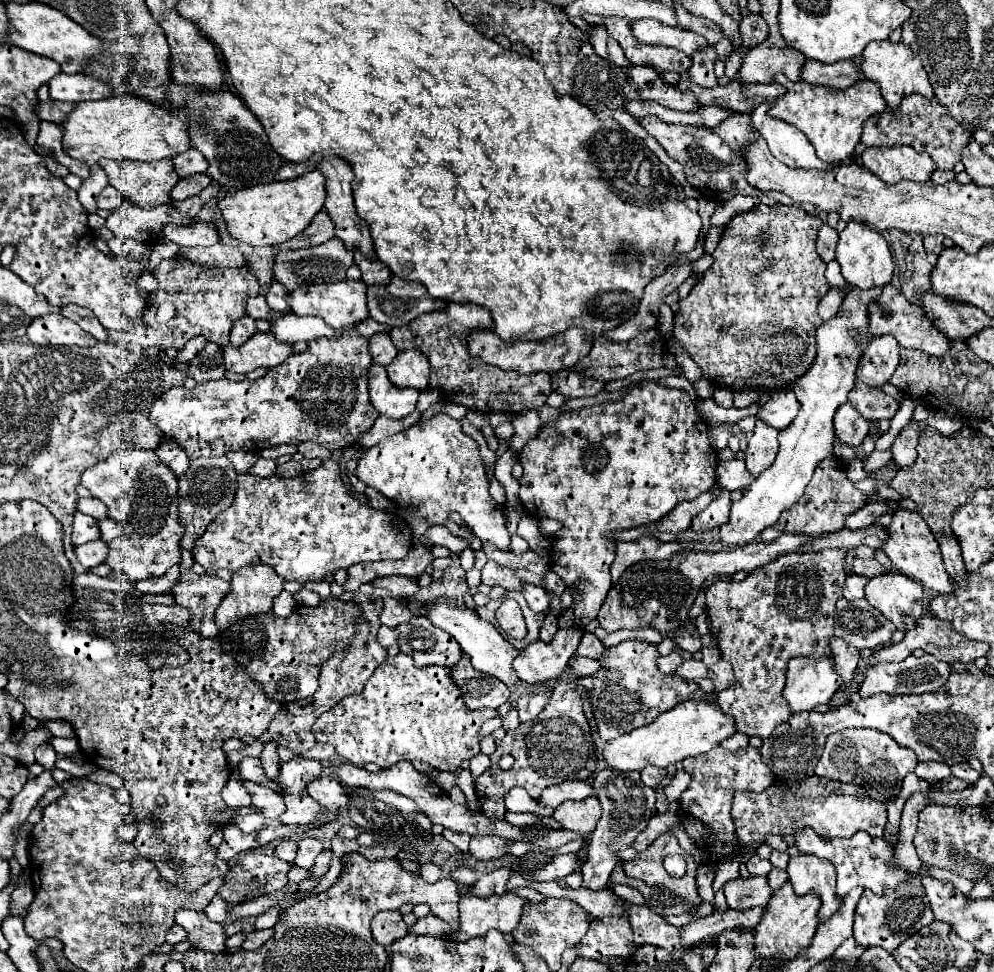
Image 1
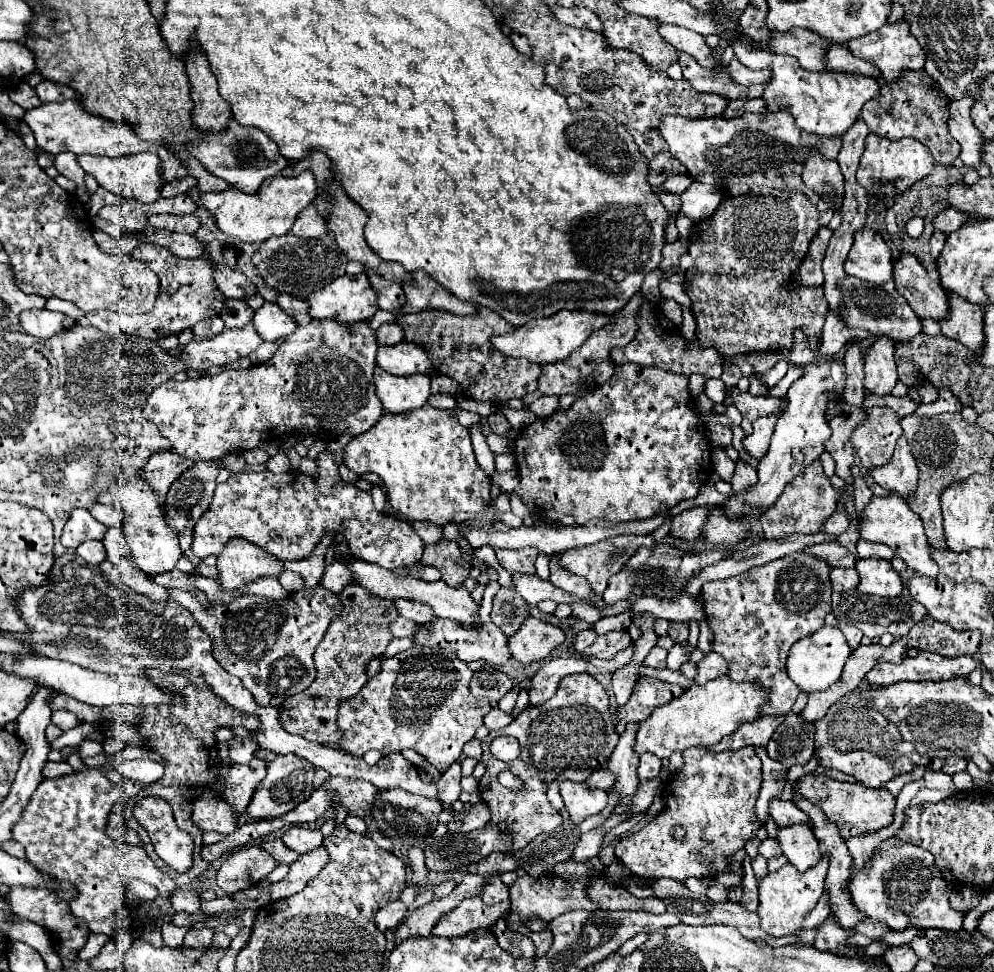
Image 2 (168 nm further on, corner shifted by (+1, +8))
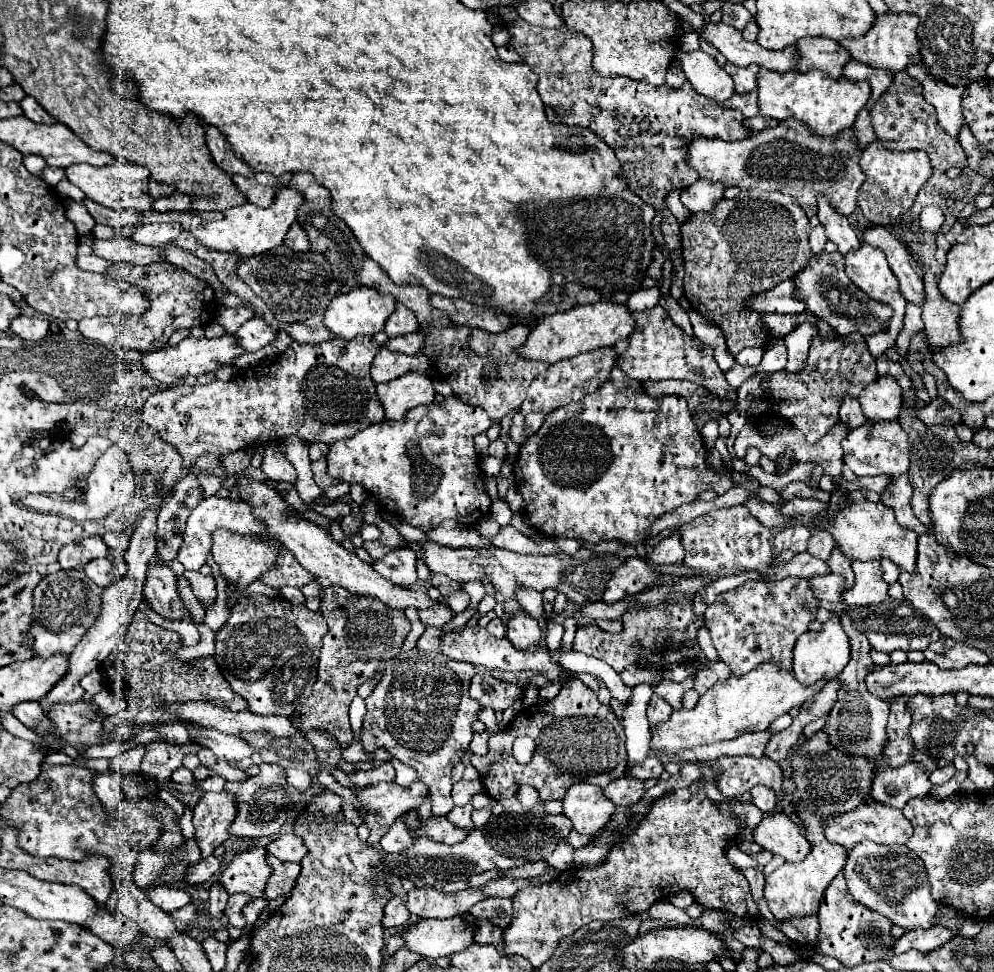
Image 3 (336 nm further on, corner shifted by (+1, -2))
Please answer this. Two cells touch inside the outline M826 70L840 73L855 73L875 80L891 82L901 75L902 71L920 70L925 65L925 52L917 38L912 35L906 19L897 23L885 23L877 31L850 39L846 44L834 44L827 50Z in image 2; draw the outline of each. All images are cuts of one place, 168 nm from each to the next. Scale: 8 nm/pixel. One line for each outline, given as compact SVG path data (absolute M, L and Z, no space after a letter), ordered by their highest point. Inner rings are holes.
M906 19L897 20L897 23L885 23L877 31L850 39L846 43L849 51L868 63L873 63L881 71L881 81L891 82L901 75L902 71L920 70L925 65L925 52L917 38L912 35Z
M834 44L827 50L826 70L840 73L855 73L875 80L881 81L881 71L873 63L868 63L864 59L858 59L851 51L847 44Z

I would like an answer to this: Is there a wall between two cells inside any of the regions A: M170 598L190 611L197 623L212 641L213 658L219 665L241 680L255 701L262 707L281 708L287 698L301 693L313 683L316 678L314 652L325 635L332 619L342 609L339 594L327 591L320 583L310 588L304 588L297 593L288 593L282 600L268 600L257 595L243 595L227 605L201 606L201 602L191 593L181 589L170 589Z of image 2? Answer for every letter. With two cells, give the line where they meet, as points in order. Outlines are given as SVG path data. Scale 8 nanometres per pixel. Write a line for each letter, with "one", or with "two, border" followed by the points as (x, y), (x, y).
A: one

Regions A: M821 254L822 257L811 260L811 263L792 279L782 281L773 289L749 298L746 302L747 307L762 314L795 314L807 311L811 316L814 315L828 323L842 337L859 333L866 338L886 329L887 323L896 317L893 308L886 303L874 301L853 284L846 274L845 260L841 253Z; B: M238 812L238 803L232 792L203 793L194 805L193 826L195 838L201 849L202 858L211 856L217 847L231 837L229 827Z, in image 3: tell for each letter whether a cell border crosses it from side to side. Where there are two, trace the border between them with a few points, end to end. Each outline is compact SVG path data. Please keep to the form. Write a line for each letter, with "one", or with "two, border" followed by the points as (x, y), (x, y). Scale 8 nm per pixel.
A: two, border (792, 279), (795, 286), (793, 295), (804, 303), (806, 310)
B: one

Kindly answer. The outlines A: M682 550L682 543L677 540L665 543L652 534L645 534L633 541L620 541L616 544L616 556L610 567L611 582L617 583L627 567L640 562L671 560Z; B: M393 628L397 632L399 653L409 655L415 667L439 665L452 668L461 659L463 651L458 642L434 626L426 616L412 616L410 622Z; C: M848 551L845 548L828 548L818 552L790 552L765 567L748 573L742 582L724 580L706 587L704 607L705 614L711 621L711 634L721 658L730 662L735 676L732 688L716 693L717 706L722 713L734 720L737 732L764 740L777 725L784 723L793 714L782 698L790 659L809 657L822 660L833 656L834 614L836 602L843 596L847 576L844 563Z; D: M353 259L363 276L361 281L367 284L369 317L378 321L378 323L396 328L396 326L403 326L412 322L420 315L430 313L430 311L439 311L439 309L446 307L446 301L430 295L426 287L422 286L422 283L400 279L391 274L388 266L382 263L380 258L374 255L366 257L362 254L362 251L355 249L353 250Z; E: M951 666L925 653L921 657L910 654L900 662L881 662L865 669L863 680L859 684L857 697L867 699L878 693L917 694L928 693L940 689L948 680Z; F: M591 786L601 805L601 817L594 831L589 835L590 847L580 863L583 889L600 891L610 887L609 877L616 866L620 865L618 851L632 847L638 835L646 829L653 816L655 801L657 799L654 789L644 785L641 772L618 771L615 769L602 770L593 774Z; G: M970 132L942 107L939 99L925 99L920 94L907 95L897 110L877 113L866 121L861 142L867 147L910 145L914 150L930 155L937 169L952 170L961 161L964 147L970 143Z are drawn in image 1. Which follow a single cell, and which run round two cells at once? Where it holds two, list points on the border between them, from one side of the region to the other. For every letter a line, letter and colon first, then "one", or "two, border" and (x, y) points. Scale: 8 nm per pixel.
A: one
B: one
C: one
D: two, border (391, 274), (385, 284), (373, 283), (367, 285)
E: one
F: one
G: one

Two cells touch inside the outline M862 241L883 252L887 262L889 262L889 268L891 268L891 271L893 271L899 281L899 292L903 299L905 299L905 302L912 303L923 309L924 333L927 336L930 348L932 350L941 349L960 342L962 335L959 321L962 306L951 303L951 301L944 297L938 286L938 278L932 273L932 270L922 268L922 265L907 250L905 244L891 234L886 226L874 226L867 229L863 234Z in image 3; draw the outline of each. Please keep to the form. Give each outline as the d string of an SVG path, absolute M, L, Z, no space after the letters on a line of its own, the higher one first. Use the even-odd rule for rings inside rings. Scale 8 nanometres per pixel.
M874 226L865 231L862 241L883 252L889 268L899 281L899 292L906 303L923 308L926 303L924 268L918 263L886 226Z
M924 268L923 282L926 303L922 308L922 321L930 348L935 350L957 344L962 340L959 324L962 306L944 297L932 270Z

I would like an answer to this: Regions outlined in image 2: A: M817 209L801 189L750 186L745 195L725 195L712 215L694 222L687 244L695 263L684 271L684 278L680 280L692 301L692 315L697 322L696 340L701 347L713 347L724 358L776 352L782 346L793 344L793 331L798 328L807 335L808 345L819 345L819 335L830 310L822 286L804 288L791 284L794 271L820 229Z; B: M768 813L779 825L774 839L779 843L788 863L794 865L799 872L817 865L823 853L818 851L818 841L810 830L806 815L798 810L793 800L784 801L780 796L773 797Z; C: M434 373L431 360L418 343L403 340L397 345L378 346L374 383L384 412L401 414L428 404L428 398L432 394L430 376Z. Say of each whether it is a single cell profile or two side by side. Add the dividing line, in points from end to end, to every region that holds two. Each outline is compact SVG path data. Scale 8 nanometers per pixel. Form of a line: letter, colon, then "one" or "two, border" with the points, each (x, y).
A: one
B: two, border (809, 825), (805, 822), (796, 822), (788, 826), (779, 826)
C: two, border (376, 366), (378, 365), (392, 374), (406, 375), (414, 372), (423, 372), (430, 375)

